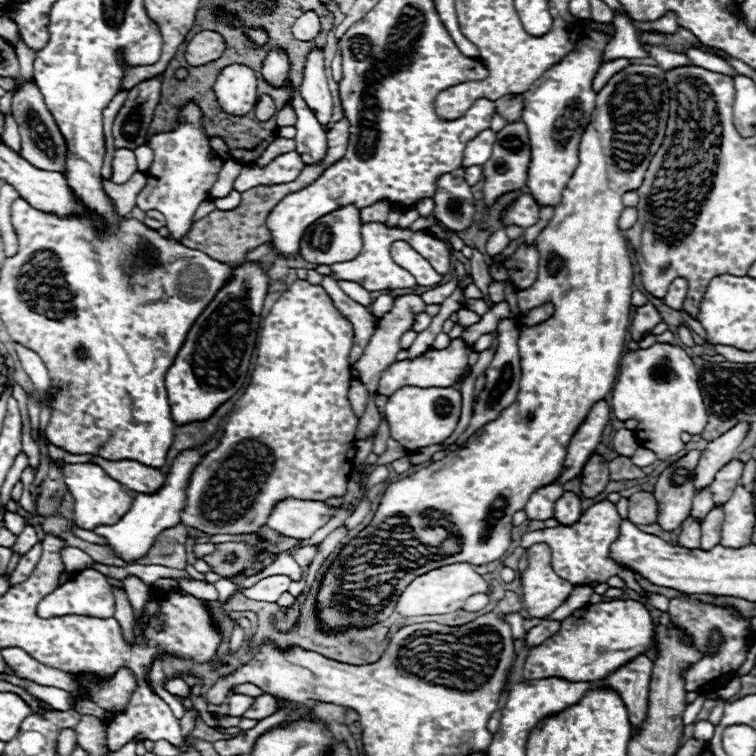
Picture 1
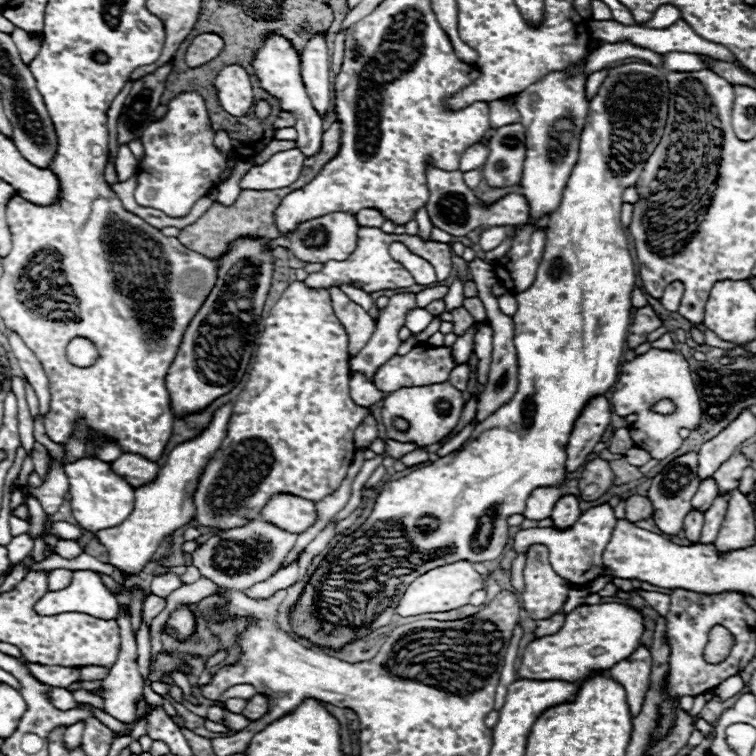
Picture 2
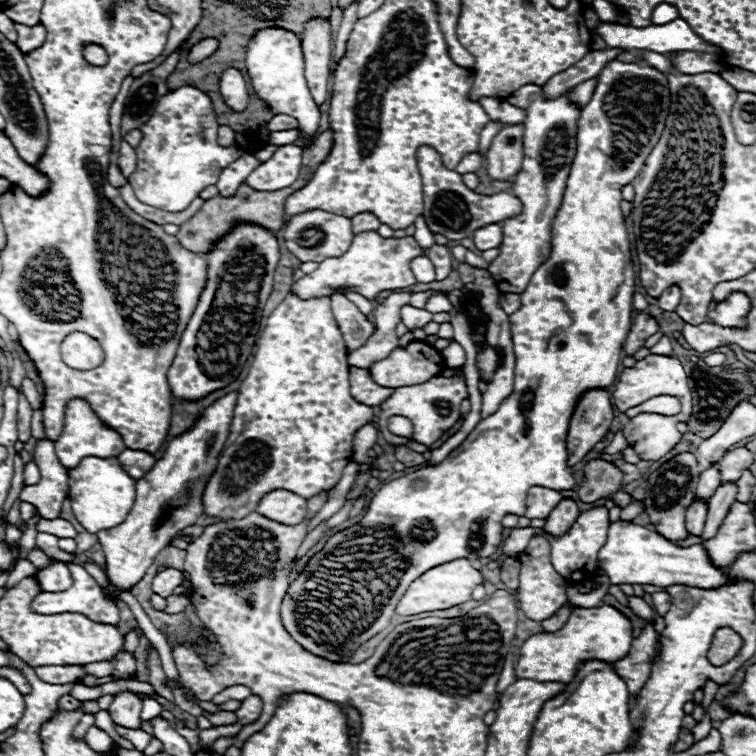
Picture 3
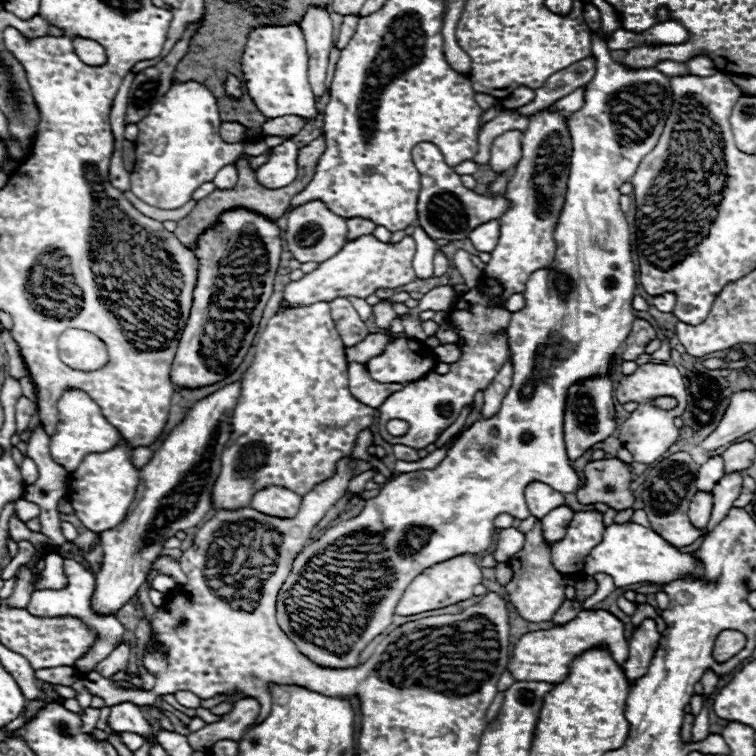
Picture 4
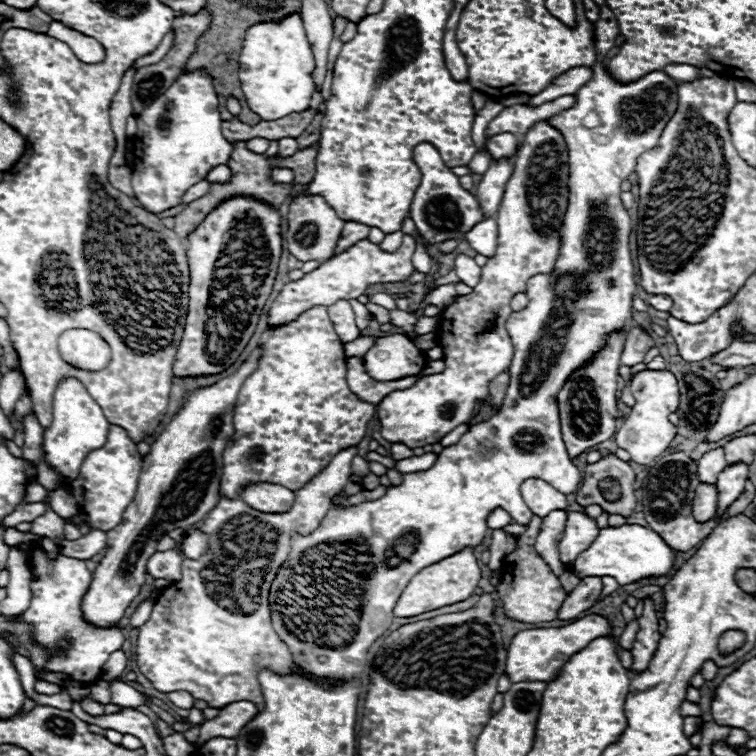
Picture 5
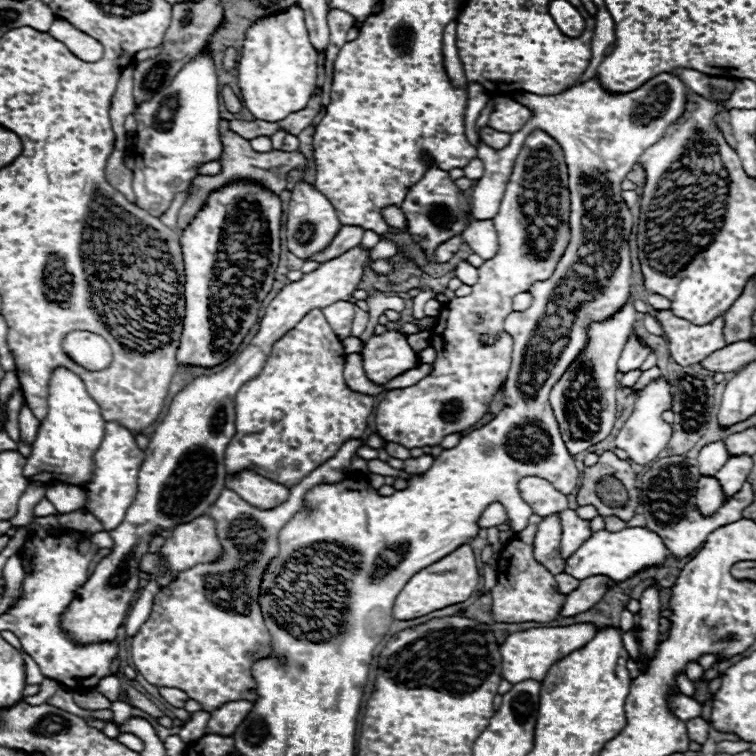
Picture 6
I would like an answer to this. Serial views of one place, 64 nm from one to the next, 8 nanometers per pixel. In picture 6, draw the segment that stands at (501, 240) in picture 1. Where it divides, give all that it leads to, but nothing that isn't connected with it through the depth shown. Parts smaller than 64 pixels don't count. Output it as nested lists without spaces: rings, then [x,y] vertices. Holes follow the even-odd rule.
[[[474,220],[462,232],[462,240],[484,260],[492,258],[498,250],[498,238],[492,220]]]

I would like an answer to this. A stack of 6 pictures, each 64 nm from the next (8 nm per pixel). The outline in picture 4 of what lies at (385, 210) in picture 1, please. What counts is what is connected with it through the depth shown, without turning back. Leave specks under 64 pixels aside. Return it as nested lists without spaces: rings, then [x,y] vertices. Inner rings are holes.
[[[348,218],[348,240],[358,238],[360,234],[372,234],[376,224],[366,218]]]

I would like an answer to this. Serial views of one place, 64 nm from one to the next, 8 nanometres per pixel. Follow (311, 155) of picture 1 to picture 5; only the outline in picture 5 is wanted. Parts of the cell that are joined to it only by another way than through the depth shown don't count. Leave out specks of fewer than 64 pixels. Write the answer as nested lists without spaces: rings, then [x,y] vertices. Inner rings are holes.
[[[292,14],[292,18],[284,18],[284,22],[262,22],[260,26],[252,26],[246,34],[242,56],[240,56],[240,84],[244,90],[244,96],[248,100],[248,106],[262,118],[262,120],[278,120],[292,112],[304,112],[310,108],[310,98],[314,94],[314,82],[312,82],[312,70],[314,70],[314,54],[310,50],[302,18],[298,14]]]

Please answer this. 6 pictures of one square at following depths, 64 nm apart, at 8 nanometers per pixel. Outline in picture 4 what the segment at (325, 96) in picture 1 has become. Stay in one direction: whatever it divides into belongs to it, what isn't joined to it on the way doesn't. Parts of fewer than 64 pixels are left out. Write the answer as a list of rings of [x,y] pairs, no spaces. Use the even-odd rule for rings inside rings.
[[[320,8],[308,10],[302,22],[302,34],[306,38],[306,50],[308,50],[308,82],[312,86],[314,96],[322,98],[326,94],[324,84],[326,84],[328,58],[334,46],[330,14]]]

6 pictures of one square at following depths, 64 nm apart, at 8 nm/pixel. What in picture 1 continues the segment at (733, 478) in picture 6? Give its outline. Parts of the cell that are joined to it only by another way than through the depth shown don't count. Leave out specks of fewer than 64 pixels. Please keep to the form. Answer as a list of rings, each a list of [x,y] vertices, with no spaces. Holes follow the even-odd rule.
[[[718,506],[706,516],[706,520],[702,522],[702,540],[700,540],[702,550],[712,550],[714,546],[720,544],[722,520],[724,520],[724,510]]]

